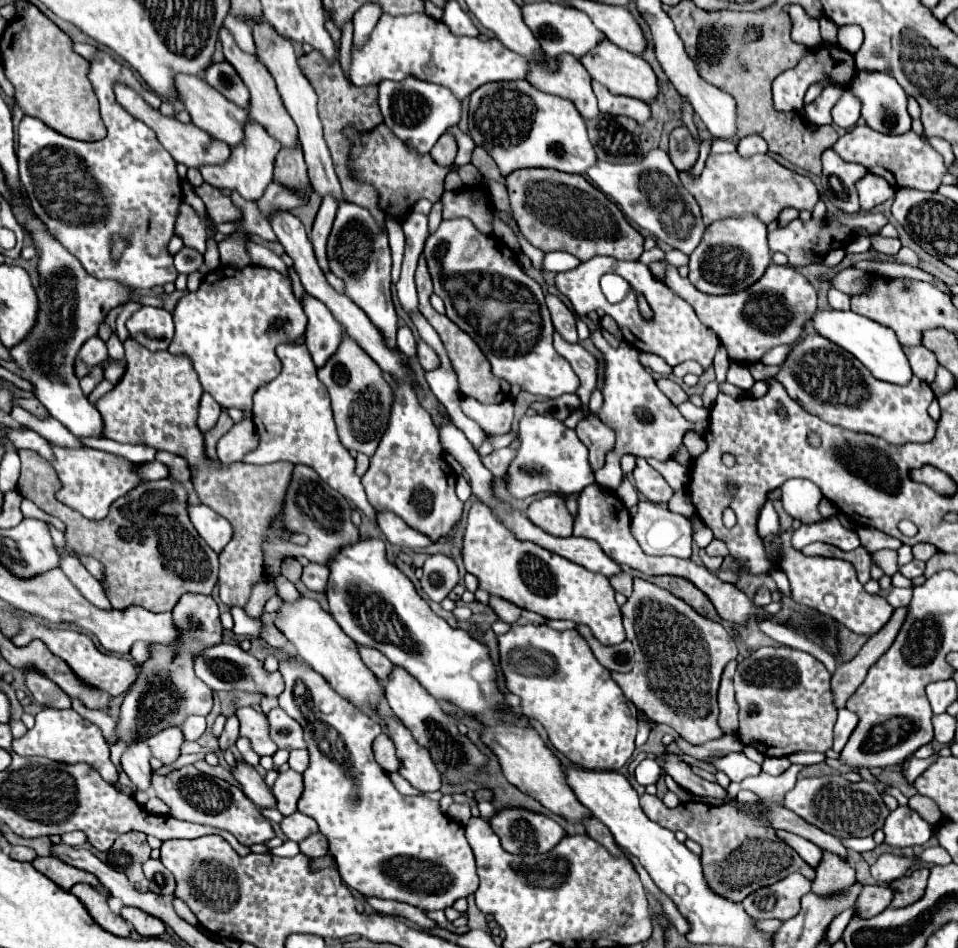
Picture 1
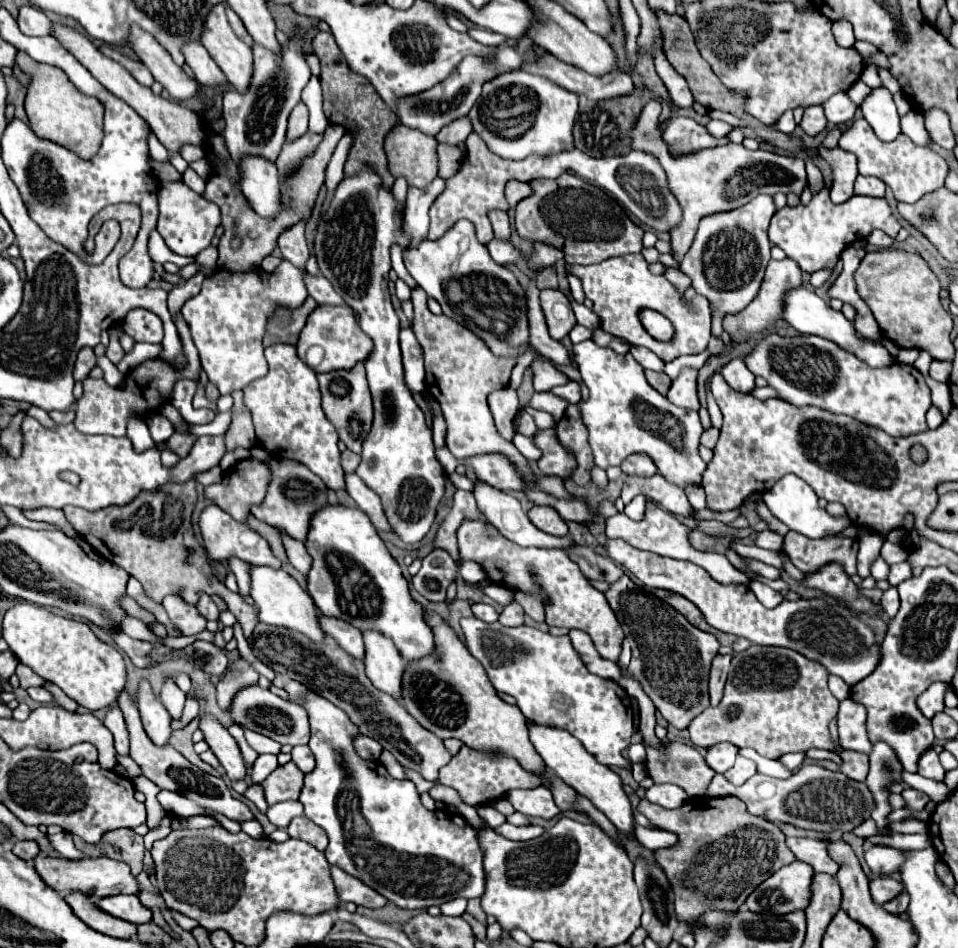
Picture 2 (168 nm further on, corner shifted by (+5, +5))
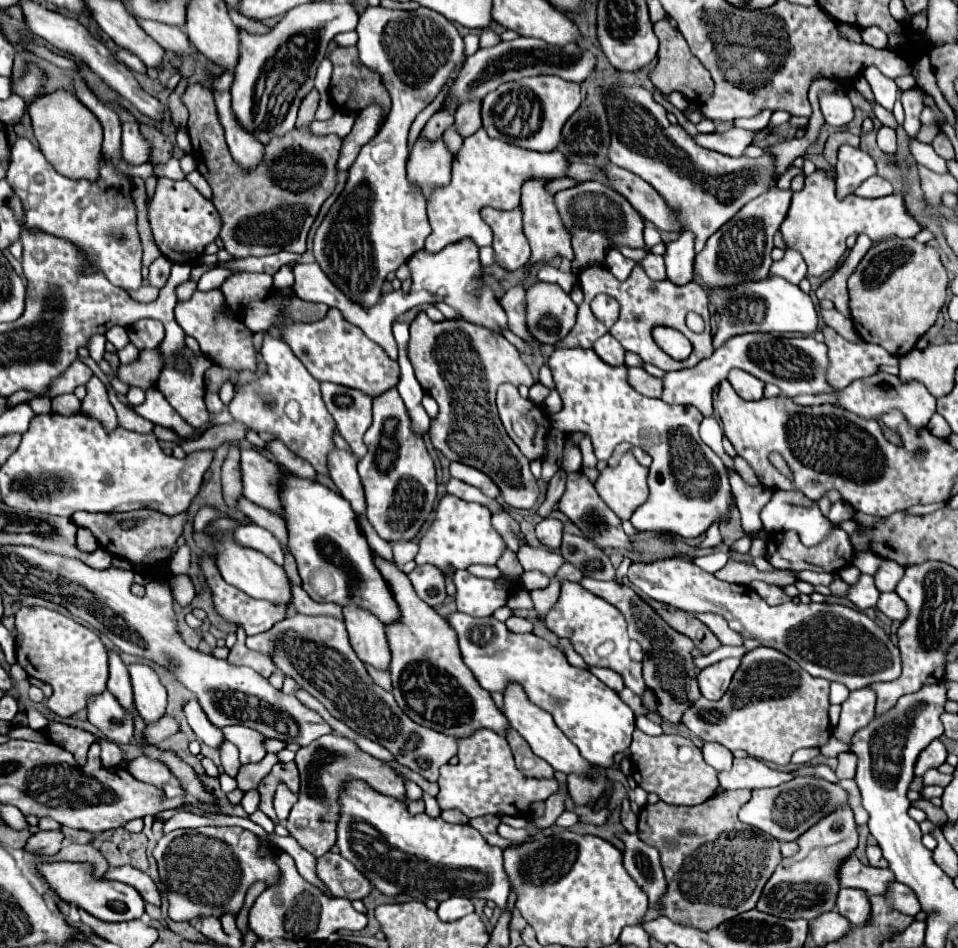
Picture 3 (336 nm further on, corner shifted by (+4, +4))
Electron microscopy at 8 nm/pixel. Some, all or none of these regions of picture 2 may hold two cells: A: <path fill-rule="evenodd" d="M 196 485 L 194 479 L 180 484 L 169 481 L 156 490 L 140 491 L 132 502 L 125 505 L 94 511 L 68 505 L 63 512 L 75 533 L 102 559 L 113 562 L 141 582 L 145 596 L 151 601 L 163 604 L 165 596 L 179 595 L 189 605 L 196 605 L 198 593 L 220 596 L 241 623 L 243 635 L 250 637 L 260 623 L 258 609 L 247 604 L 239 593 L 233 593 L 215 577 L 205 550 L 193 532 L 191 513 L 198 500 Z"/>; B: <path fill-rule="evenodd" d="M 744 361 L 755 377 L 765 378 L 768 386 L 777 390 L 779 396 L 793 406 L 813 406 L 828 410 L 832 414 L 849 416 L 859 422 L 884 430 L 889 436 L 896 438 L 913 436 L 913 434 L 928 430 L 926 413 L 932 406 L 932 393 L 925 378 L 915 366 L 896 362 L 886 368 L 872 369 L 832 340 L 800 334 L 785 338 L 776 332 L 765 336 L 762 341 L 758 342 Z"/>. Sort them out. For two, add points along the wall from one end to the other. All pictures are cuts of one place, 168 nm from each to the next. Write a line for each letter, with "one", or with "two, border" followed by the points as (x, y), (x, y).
A: one
B: one

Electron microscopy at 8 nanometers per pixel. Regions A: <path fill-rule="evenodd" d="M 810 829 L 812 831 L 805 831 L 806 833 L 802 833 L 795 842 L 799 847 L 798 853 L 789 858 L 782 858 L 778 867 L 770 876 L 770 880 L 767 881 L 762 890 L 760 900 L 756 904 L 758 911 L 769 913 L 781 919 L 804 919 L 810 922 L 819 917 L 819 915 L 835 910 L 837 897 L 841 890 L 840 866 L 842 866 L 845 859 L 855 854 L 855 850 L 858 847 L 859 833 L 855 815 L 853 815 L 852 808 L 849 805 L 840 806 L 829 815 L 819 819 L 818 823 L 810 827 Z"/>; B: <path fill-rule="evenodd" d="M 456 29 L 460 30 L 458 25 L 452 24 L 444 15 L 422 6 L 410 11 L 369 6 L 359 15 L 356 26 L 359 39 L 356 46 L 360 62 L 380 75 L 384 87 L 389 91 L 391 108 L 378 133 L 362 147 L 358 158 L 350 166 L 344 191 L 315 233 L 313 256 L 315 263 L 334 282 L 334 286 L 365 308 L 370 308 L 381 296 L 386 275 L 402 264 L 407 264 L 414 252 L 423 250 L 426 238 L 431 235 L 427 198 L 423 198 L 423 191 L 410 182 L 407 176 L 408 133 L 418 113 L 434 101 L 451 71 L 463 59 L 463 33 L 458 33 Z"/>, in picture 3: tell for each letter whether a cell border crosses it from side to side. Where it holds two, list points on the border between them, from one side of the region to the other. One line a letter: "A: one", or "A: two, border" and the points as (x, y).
A: one
B: one

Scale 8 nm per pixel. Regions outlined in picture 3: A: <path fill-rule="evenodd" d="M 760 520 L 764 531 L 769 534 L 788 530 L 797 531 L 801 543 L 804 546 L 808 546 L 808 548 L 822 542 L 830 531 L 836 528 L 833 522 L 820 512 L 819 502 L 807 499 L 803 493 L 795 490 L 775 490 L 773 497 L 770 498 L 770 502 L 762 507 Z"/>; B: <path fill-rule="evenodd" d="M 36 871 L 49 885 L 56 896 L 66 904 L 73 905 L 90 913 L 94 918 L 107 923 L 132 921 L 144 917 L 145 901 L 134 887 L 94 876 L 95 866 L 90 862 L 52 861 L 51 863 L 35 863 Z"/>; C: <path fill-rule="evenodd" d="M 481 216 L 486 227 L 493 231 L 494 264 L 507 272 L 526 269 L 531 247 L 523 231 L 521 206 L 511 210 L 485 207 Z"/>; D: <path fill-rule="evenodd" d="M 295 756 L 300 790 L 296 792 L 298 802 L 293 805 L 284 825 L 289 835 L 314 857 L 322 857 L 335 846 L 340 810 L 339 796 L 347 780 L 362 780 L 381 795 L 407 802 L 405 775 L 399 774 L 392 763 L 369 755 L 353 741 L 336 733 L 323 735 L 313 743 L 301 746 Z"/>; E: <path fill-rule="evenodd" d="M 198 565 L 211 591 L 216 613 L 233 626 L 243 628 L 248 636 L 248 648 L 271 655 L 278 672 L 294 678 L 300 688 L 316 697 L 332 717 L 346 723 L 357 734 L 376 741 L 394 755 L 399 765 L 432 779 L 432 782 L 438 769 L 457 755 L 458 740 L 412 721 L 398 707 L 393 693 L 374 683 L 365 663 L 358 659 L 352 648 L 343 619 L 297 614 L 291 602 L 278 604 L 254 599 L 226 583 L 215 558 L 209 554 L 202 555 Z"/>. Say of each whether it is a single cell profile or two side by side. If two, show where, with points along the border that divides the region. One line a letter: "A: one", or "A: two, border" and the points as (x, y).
A: one
B: one
C: one
D: one
E: two, border (293, 613), (276, 622), (268, 630), (248, 636)

